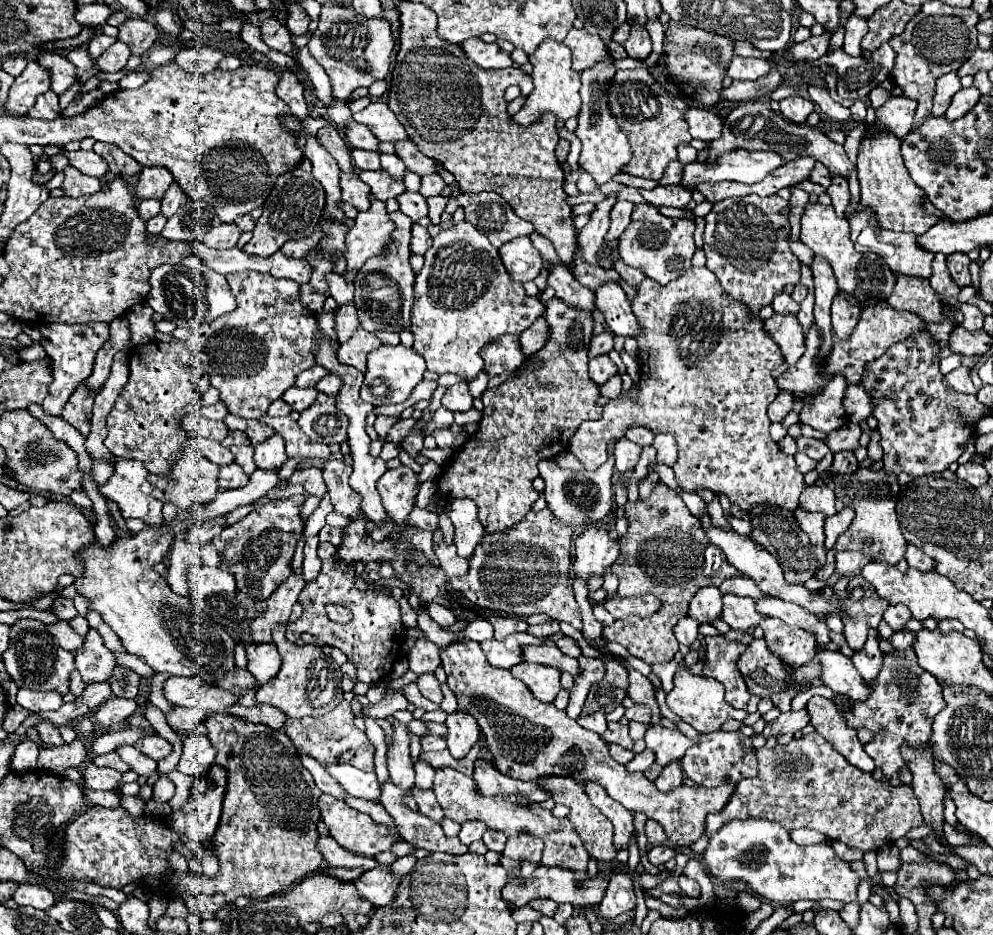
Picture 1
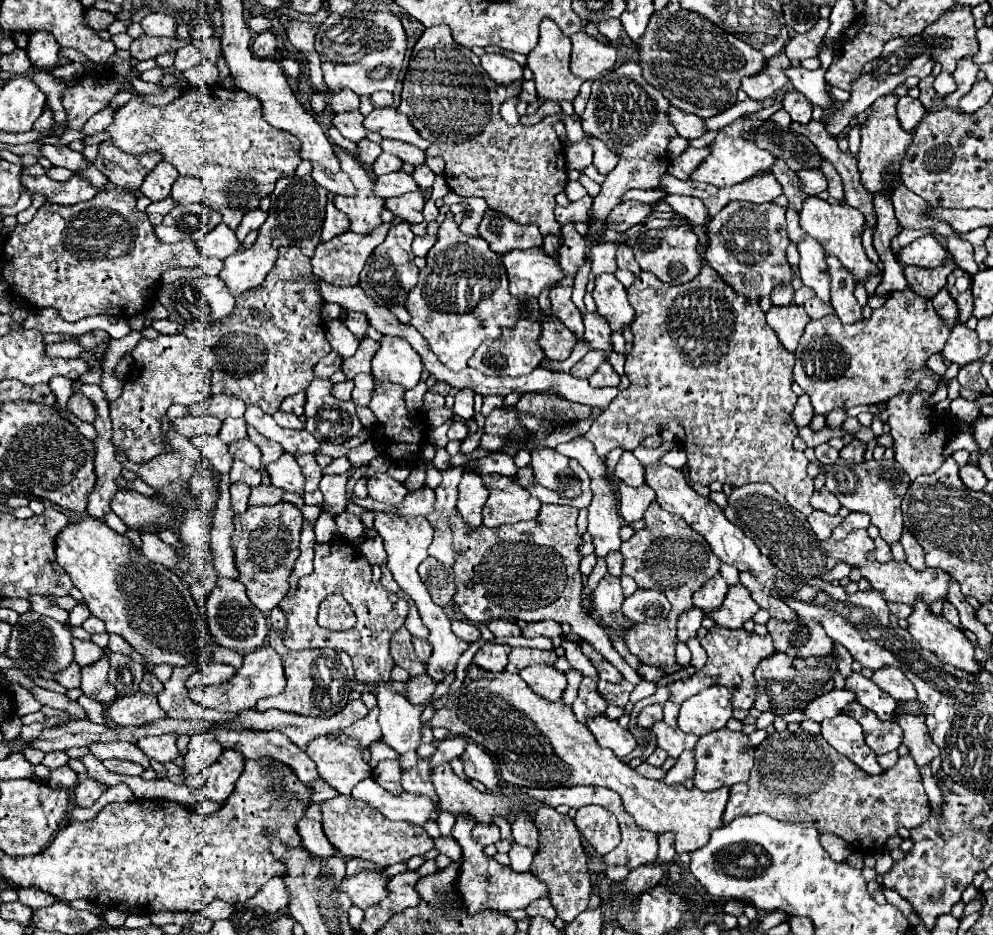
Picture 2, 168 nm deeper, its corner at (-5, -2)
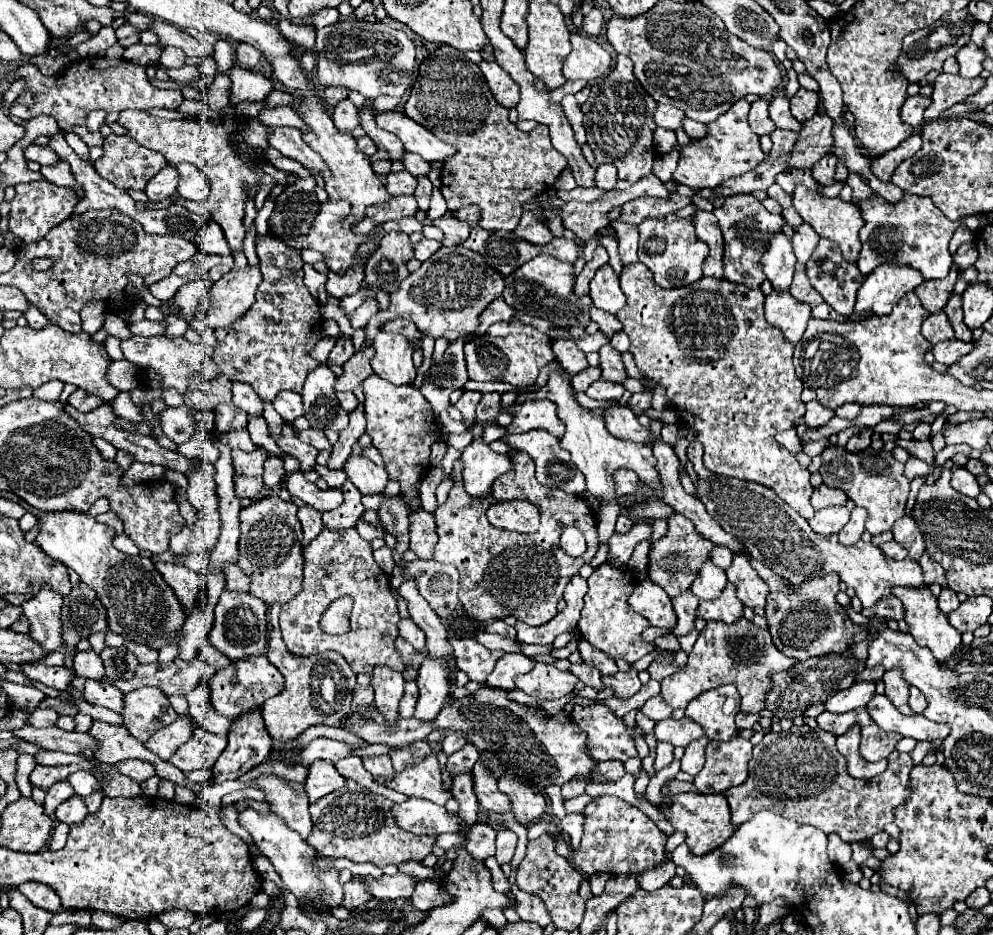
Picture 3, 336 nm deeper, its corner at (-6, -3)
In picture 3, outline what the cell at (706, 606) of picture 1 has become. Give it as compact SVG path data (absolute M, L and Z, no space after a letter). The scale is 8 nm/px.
M709 559L703 563L703 567L699 569L695 583L691 583L691 591L699 597L699 599L715 599L721 595L723 585L727 583L727 575L723 569L719 569L717 565L713 565Z

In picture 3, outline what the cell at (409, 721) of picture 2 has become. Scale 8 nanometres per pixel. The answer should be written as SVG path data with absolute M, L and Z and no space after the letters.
M379 665L371 673L371 685L375 689L375 707L387 717L397 721L397 707L399 697L403 695L405 679L399 671L393 671L391 667Z

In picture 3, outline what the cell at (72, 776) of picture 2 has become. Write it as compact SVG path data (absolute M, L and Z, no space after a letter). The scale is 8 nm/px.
M59 781L57 785L53 785L49 791L47 791L47 797L45 797L45 813L47 815L53 815L55 813L55 809L63 803L63 801L67 801L71 795L75 795L75 791L73 791L73 787L67 783L67 781Z

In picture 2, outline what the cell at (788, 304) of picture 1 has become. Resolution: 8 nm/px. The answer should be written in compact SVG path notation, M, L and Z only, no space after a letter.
M778 284L776 288L774 288L774 292L772 292L772 304L774 306L788 306L790 302L792 302L792 296L794 296L794 290L792 290L792 286L782 286L782 284Z

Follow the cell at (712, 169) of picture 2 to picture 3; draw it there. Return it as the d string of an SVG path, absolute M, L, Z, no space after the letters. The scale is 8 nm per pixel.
M739 99L727 113L719 115L713 123L707 123L707 135L703 139L695 139L689 145L683 145L679 151L679 165L673 173L673 179L681 185L691 187L693 191L699 191L705 187L717 187L729 177L743 175L757 167L765 159L765 153L761 151L759 137L749 129L749 107L751 103Z

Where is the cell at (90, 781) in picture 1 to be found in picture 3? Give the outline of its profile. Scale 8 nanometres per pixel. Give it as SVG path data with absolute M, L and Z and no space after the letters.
M73 795L71 799L63 801L63 805L59 805L55 811L55 819L61 823L67 823L67 825L81 823L85 819L85 815L87 815L87 807L79 795Z

